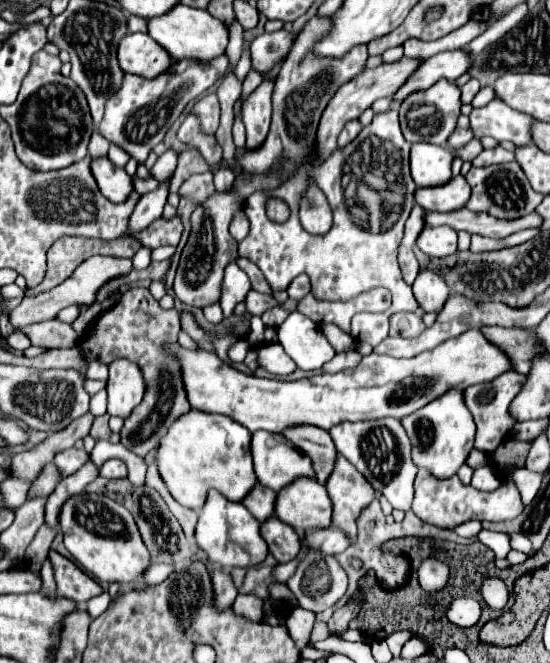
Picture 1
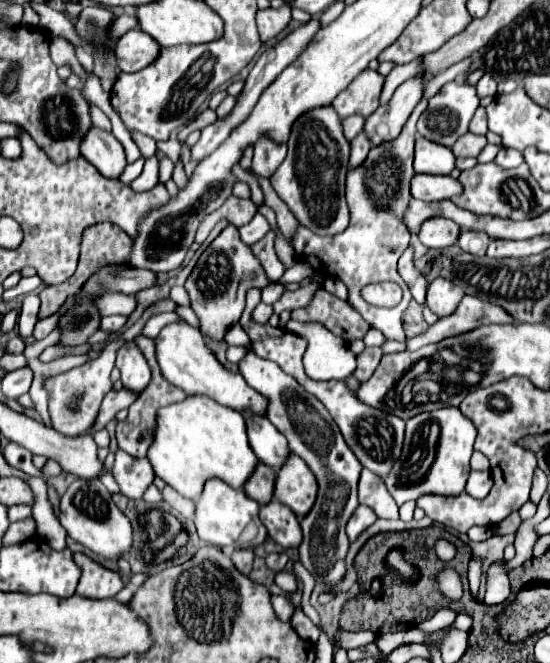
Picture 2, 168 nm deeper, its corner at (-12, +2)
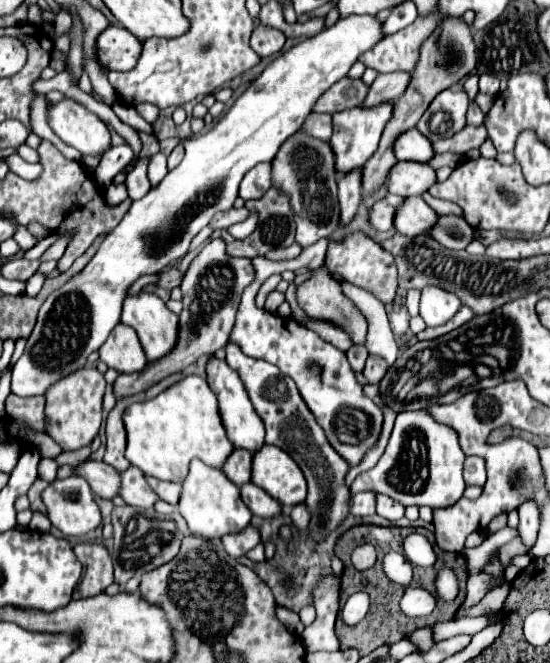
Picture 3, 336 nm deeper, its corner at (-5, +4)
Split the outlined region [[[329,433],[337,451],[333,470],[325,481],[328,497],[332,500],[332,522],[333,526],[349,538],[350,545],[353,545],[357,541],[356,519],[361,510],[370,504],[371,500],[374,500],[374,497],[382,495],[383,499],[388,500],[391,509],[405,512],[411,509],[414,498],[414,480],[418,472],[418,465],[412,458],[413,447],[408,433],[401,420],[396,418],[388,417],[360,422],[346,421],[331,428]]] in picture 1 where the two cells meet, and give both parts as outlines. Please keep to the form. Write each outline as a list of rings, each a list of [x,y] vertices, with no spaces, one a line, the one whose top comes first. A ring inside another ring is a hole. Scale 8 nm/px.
[[[388,417],[379,420],[343,422],[329,431],[337,453],[343,454],[368,480],[368,483],[388,500],[391,509],[408,511],[414,498],[414,480],[418,465],[412,458],[412,442],[401,420]]]
[[[337,453],[333,470],[325,481],[328,497],[332,500],[333,526],[349,538],[350,545],[357,541],[356,519],[377,491],[343,454]]]

